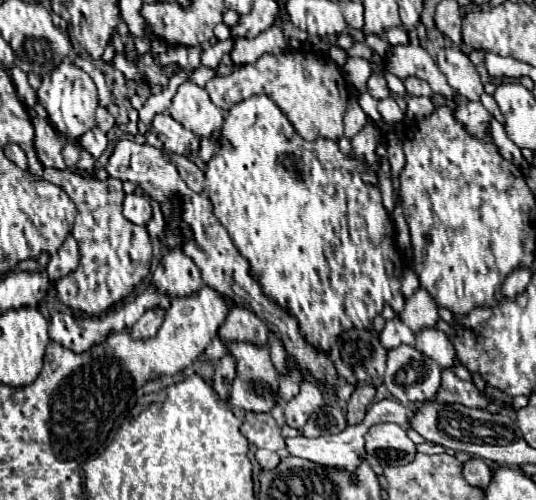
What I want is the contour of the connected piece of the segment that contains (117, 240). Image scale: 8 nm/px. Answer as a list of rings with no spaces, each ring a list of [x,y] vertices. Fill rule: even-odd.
[[[45,168],[43,180],[63,188],[77,206],[77,218],[75,218],[75,226],[71,234],[79,244],[81,260],[75,272],[55,282],[57,296],[69,308],[83,310],[91,316],[103,314],[109,306],[125,298],[149,274],[151,242],[149,242],[147,228],[135,226],[133,222],[125,220],[125,216],[121,214],[125,192],[123,192],[123,182],[117,178],[87,180],[79,174],[73,174],[71,170]],[[119,244],[127,244],[129,260],[125,260],[125,268],[121,266],[121,258],[117,252]]]

